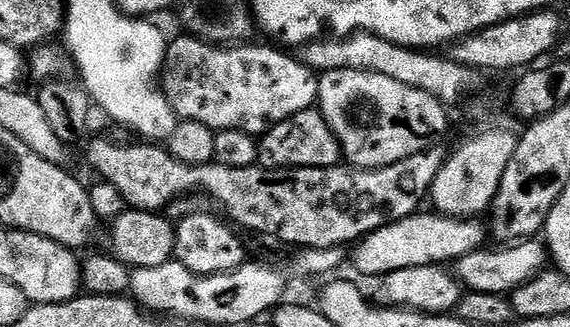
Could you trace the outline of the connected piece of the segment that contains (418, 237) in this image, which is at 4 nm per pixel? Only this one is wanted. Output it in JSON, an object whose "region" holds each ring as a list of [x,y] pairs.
{"region":[[[418,213],[411,217],[403,217],[403,221],[395,221],[391,225],[383,225],[383,229],[375,229],[370,235],[366,235],[352,248],[351,263],[361,275],[377,275],[384,277],[392,271],[399,269],[415,269],[419,265],[449,265],[459,257],[467,257],[467,253],[480,251],[486,246],[487,227],[480,218],[454,219],[452,215],[439,215],[436,213]]]}

